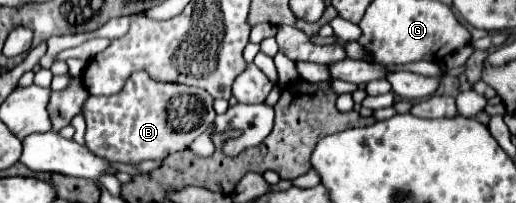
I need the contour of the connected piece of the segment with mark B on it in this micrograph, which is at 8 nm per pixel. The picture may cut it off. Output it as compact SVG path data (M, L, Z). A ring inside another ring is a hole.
M135 72L125 88L113 96L89 96L83 106L87 122L87 148L111 162L135 164L143 160L163 160L187 148L213 124L213 98L203 88L155 82L145 72Z

